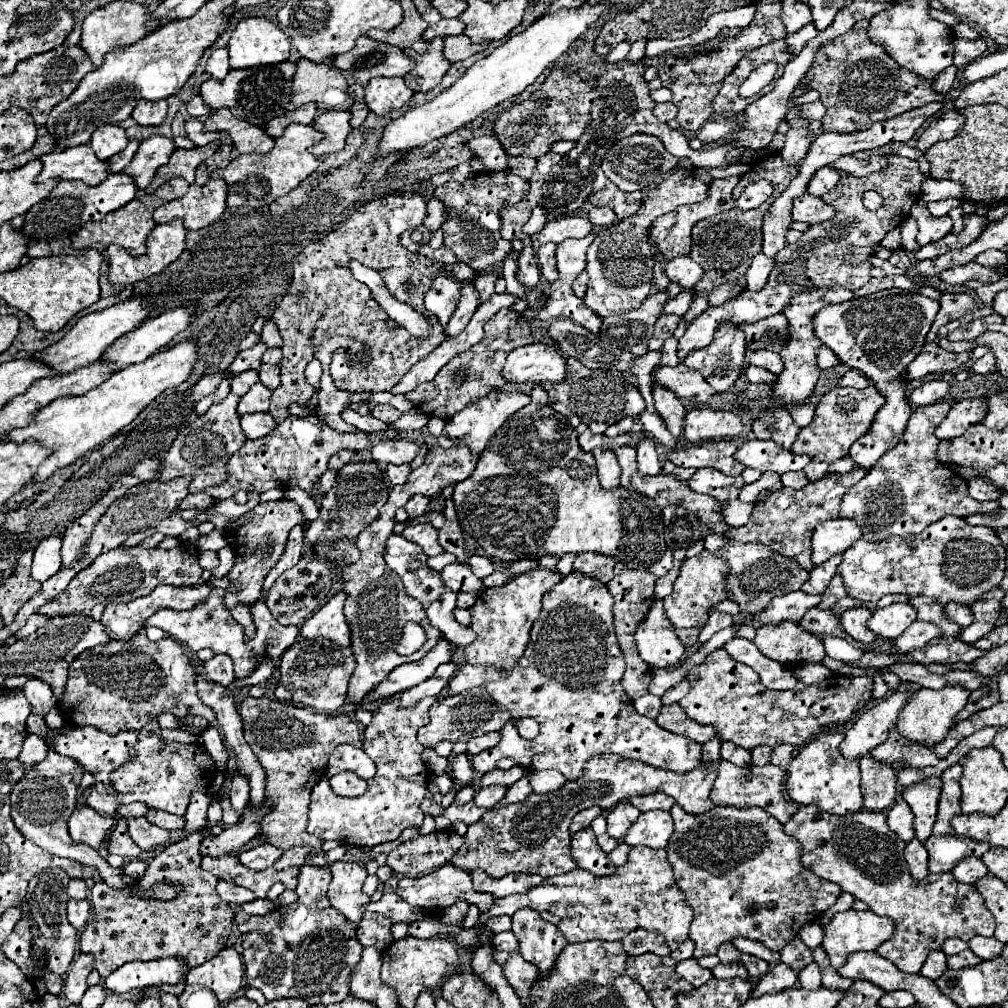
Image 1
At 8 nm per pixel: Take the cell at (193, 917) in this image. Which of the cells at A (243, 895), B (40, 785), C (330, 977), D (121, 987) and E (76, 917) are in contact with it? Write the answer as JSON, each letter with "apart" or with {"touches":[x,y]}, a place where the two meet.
{"A":{"touches":[222,899]},"B":{"touches":[115,887]},"C":{"touches":[234,918]},"D":{"touches":[150,960]},"E":{"touches":[90,914]}}

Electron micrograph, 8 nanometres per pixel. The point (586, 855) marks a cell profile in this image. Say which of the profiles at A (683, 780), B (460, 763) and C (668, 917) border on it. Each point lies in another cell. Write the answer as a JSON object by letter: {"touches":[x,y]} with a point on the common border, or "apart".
{"A":{"touches":[570,852]},"B":"apart","C":{"touches":[596,875]}}

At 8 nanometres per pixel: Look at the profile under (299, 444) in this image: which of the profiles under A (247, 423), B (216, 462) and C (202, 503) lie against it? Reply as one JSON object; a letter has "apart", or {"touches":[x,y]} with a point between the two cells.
{"A":{"touches":[264,435]},"B":{"touches":[226,468]},"C":{"touches":[210,495]}}

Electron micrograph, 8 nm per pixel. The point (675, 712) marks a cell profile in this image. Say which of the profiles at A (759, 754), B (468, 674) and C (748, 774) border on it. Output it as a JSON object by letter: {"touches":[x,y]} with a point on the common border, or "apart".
{"A":"apart","B":{"touches":[676,733]},"C":"apart"}

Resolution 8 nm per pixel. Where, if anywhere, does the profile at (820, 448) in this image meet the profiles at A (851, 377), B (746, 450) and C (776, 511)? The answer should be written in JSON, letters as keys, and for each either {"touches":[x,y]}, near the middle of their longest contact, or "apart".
{"A":{"touches":[854,387]},"B":{"touches":[805,456]},"C":{"touches":[819,479]}}

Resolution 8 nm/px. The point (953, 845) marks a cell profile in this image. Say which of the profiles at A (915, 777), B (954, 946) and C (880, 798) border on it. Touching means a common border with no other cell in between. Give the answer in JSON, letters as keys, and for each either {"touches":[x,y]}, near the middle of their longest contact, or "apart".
{"A":"apart","B":"apart","C":"apart"}

